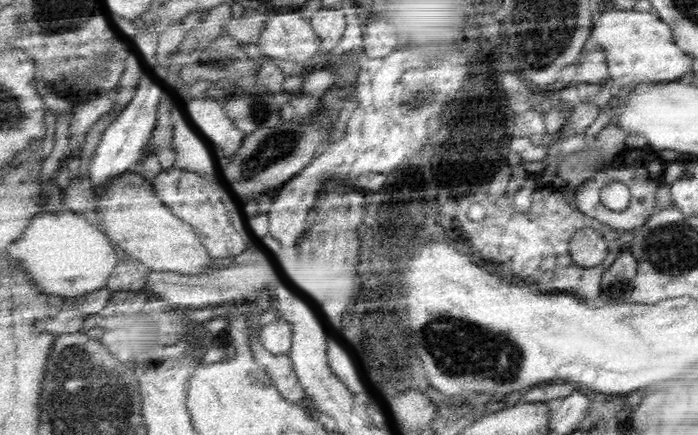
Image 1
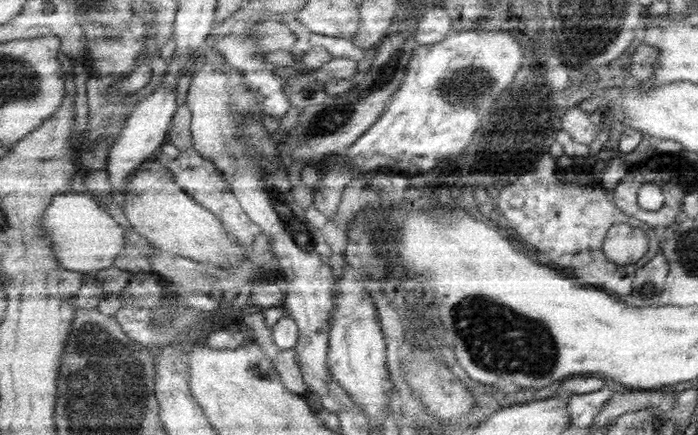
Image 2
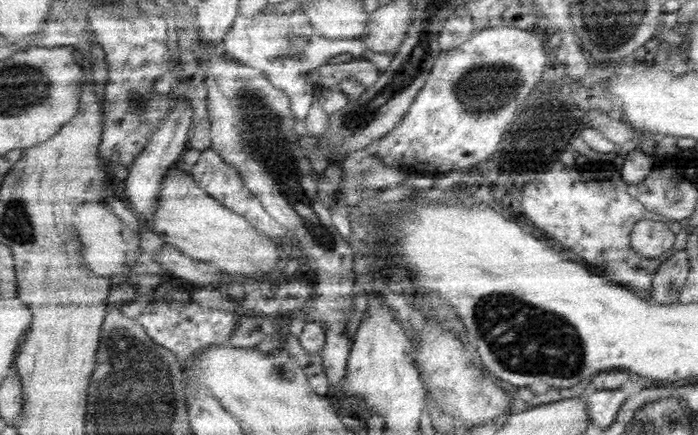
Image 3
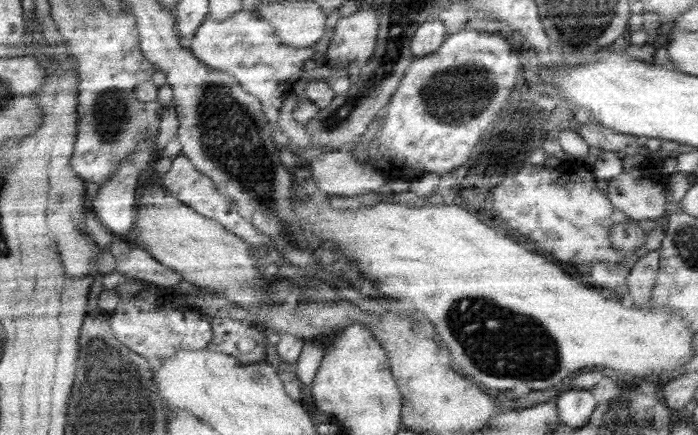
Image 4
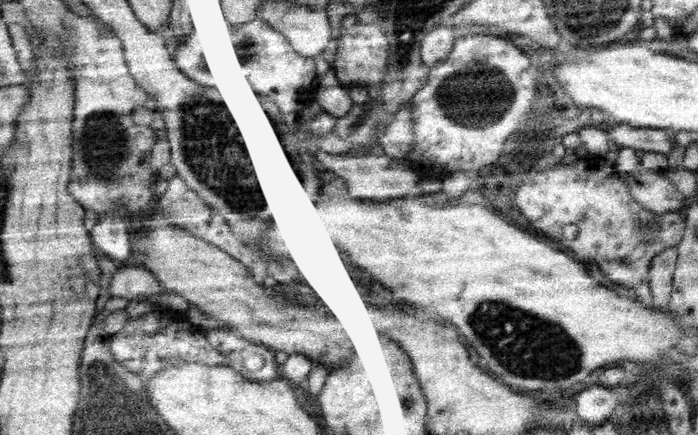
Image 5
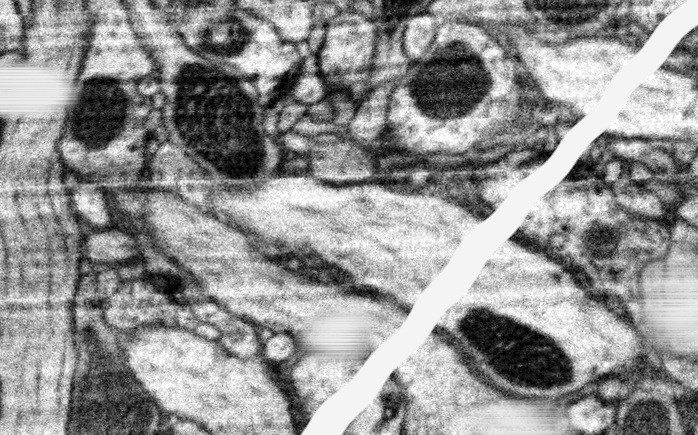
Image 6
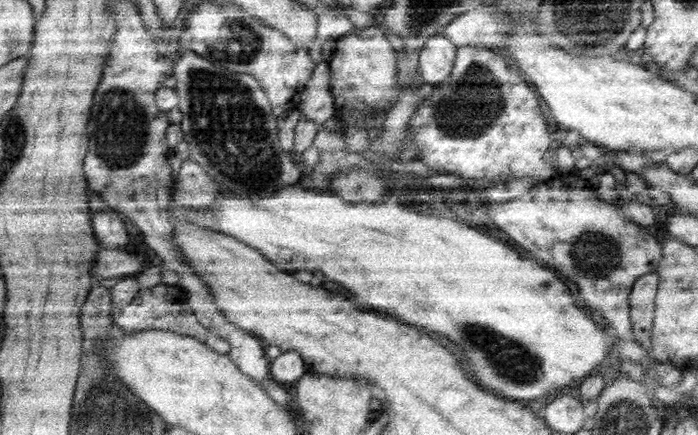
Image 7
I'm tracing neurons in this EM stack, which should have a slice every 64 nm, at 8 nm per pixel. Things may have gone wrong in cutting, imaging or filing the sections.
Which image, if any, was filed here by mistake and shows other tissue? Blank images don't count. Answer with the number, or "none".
none

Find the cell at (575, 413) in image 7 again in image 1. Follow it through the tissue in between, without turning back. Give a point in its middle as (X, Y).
(566, 414)

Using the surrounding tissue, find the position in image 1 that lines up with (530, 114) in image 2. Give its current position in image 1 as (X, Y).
(487, 123)

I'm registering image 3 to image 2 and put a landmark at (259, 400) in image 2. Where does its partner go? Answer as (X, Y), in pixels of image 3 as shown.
(285, 403)

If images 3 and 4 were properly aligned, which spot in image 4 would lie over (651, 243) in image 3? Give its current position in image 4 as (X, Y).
(624, 244)

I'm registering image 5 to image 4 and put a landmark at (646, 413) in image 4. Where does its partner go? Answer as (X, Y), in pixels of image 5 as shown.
(667, 410)

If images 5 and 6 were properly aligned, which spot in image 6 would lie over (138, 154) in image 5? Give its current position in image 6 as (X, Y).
(131, 118)

